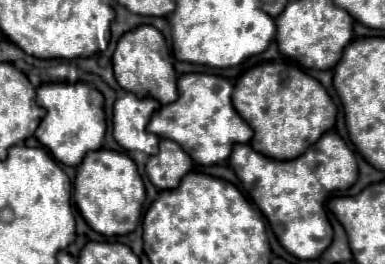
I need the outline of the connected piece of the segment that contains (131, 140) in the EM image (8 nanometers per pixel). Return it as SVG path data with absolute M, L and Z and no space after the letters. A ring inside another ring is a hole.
M126 94L116 100L112 116L112 132L116 142L124 150L138 150L144 154L156 154L160 138L146 130L152 114L160 108L160 102L154 98L138 98Z

